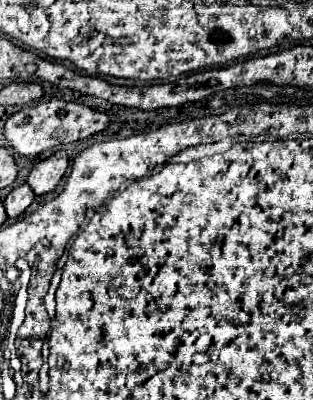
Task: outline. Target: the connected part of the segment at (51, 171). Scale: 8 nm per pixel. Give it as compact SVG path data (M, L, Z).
M58 150L50 158L38 162L32 168L32 172L28 176L28 186L32 186L32 190L36 194L46 194L58 186L58 182L66 174L66 170L68 170L68 152Z

